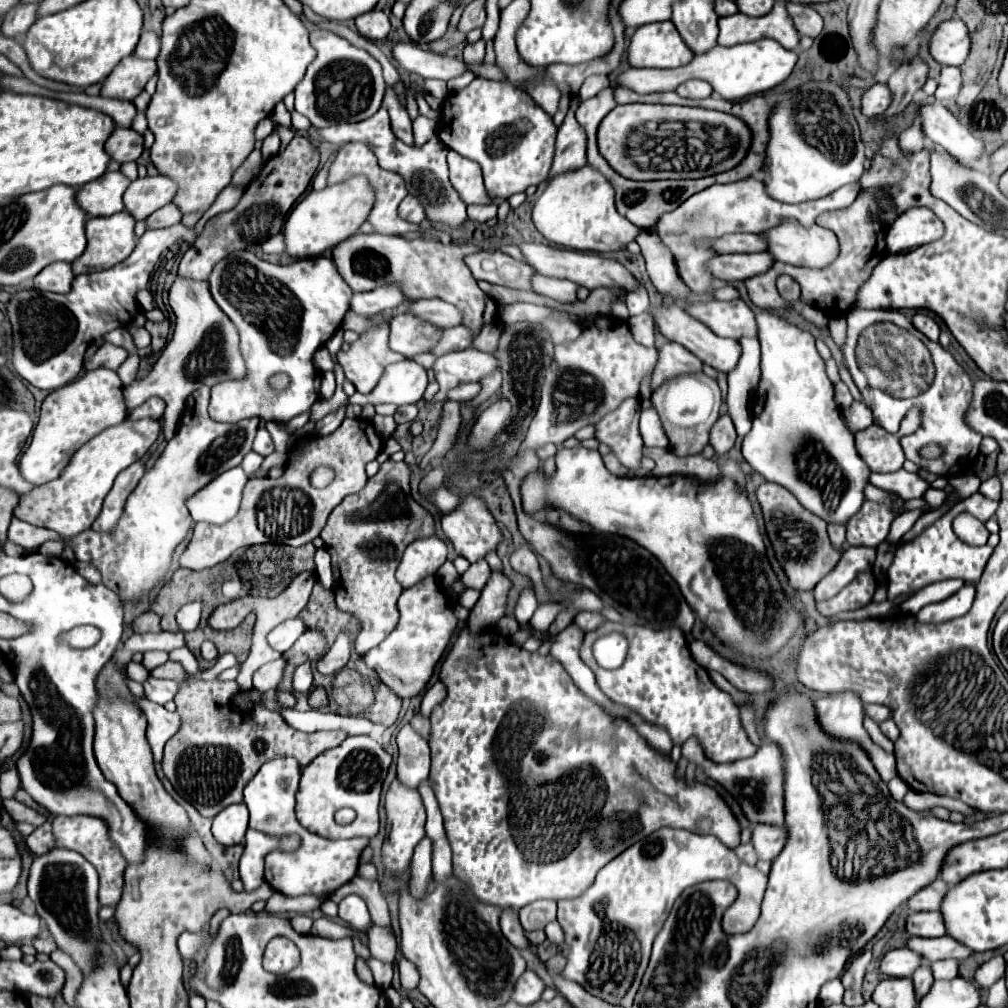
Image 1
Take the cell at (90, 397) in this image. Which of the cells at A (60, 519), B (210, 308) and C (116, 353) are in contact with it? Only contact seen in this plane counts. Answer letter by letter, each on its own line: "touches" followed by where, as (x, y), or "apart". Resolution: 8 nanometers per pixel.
A: touches (80, 447)
B: touches (124, 400)
C: touches (101, 367)

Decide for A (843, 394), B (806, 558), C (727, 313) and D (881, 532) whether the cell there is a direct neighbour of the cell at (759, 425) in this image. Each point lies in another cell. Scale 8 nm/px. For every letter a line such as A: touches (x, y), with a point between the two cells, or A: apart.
A: touches (834, 399)
B: touches (797, 500)
C: touches (756, 324)
D: touches (857, 511)

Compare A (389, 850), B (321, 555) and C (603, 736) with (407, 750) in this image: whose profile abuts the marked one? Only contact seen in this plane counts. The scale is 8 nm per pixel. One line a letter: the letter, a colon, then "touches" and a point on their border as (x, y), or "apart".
A: touches (406, 784)
B: apart
C: touches (430, 758)

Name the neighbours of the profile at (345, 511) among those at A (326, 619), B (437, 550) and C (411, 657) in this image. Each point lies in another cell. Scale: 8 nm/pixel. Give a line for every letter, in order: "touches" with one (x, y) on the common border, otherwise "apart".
A: touches (340, 609)
B: touches (402, 556)
C: touches (393, 627)

